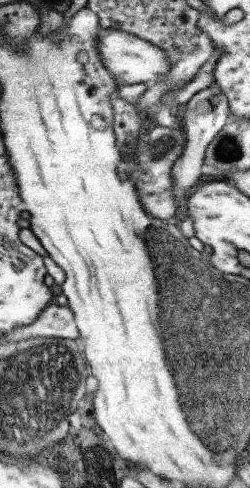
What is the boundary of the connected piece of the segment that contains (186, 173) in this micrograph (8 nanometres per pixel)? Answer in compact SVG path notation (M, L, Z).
M213 82L208 88L194 94L185 103L185 117L183 118L182 129L185 131L186 142L180 158L173 164L171 177L173 178L173 191L176 199L181 199L184 194L196 186L196 182L205 173L204 159L206 147L213 141L213 138L224 128L228 121L227 96L221 92L220 87Z

